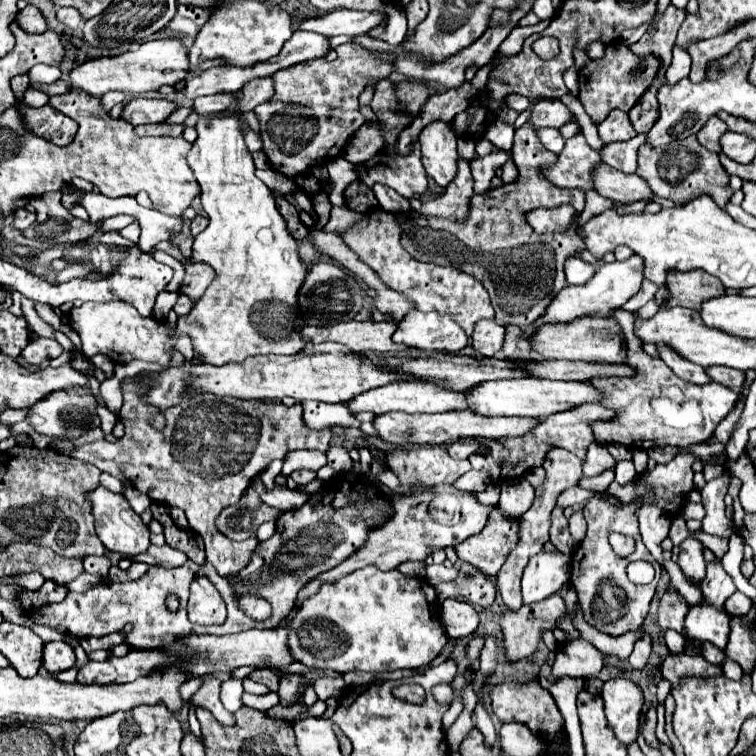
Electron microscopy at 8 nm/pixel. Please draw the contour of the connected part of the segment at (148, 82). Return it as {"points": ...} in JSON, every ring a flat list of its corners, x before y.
{"points":[[148,40,140,44,138,50,128,50,118,56,90,58,76,64,68,72,68,84,72,90,84,90,92,96,102,96,110,90,120,90,126,94,142,94,148,90,158,90,162,84,178,84,192,74,188,68,186,46,180,40]]}

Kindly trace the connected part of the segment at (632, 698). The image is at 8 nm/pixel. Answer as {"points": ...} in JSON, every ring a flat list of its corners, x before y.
{"points":[[612,678,602,688,604,712,608,728,622,744,630,744,638,736,638,716,644,706,642,688,628,678]]}

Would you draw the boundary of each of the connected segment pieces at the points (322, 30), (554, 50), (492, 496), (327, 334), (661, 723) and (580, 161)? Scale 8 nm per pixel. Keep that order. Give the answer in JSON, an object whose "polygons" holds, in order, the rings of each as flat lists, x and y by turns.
{"polygons":[[[334,10,326,16,304,18,298,22,298,30,310,30,322,36,338,36,338,34,360,34,368,32,372,26,380,24,382,16,370,12,356,12,356,10]],[[540,36,534,42,534,52,543,60,551,60,559,54,560,48,556,38,552,36]],[[489,483,487,489,483,492,468,492,470,496,474,496,478,500,478,504,495,505,499,501,501,486]],[[340,322,334,326,304,326,298,334,306,344,338,342,356,354,366,352,390,352,404,350,404,346,392,342,396,322]],[[664,705,657,706,656,736,658,740,662,740,664,744,668,744,668,746,670,746,670,740,666,738,666,733,665,733,665,707]],[[578,134,566,140,564,150,558,154,554,166,544,166,540,172,546,180,550,180,558,188,592,188,592,180,588,180,588,172,592,164,598,164,600,156,586,144,584,136]]]}

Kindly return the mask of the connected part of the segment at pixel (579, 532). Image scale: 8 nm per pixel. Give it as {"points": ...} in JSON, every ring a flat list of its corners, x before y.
{"points":[[576,510,572,514,572,518,570,518,570,534,572,534,572,538,576,542,582,542,584,536,586,536,586,520,584,520,584,516,582,516,580,510]]}

